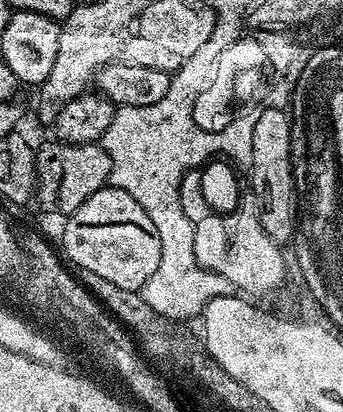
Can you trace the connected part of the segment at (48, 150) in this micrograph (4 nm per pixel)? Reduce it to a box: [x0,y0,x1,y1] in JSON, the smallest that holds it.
[35,139,112,214]

